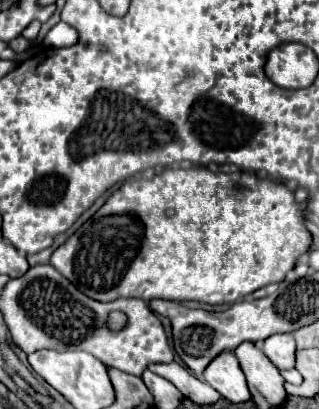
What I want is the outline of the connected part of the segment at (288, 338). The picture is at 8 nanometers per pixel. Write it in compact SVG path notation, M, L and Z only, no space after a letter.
M274 334L264 340L262 352L280 368L280 370L292 370L294 368L294 352L296 342L292 334Z

